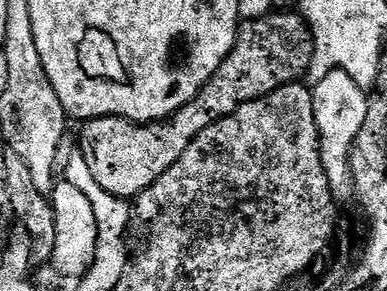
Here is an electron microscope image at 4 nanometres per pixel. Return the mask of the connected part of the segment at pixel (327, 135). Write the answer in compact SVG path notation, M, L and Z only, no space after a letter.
M332 72L323 78L323 82L312 85L313 109L315 110L315 126L321 139L321 161L327 174L327 182L331 186L334 200L352 201L353 179L351 178L351 150L355 146L355 138L359 138L359 130L363 126L363 118L367 118L366 89L360 88L346 72Z

